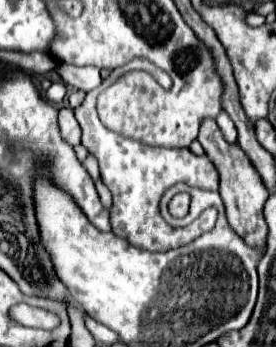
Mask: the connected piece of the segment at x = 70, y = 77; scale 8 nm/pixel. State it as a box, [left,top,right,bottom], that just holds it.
[56,63,102,93]

